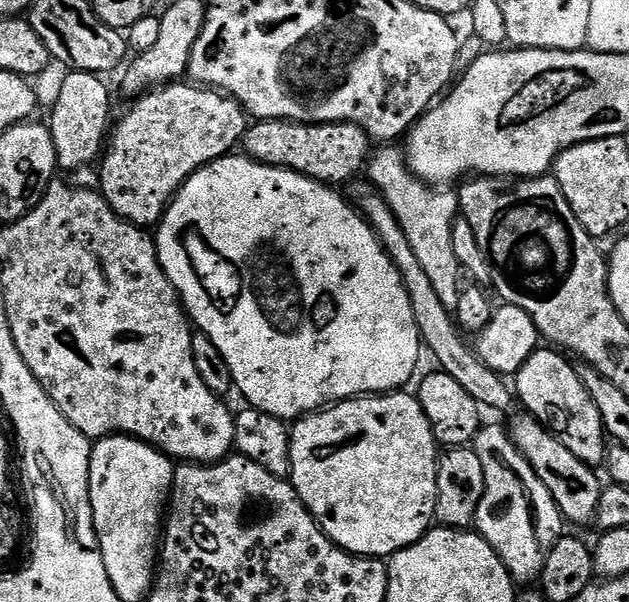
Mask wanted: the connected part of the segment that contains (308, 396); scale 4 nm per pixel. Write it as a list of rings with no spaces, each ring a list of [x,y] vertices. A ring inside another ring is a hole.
[[[226,156],[208,162],[195,171],[180,190],[173,195],[172,202],[165,209],[155,230],[157,258],[163,272],[177,289],[182,307],[191,319],[192,325],[205,334],[219,348],[227,368],[231,368],[234,387],[246,398],[254,410],[262,410],[276,418],[300,420],[330,404],[343,402],[362,396],[376,396],[400,391],[409,382],[409,377],[417,370],[417,361],[423,355],[421,333],[415,324],[415,312],[411,312],[411,296],[403,284],[399,268],[391,260],[377,239],[373,227],[361,217],[344,193],[337,194],[332,185],[316,182],[299,172],[284,170],[278,166],[268,166],[254,158]]]

